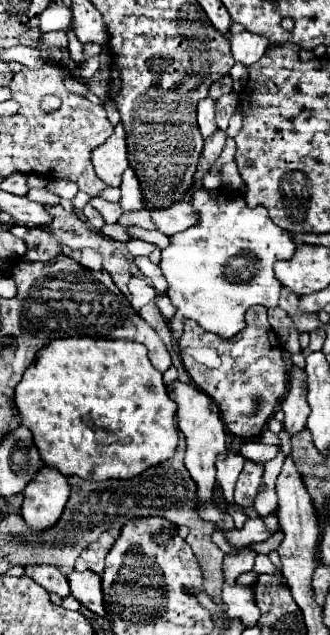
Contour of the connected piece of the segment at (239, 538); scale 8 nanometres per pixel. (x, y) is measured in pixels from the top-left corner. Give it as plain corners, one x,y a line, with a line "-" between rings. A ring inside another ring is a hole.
257,517
257,519
247,519
245,525
241,529
231,529
225,531
225,541
237,549
241,547
249,547
253,543
261,543
269,537
265,523

